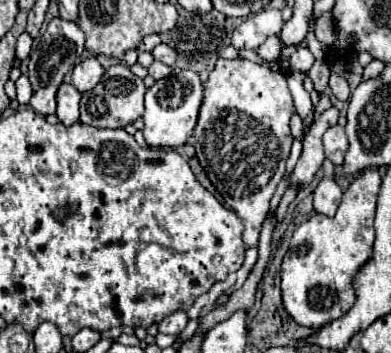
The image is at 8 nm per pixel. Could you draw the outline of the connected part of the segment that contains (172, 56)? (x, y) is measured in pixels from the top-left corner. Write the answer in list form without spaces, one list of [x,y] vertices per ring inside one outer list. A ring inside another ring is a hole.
[[[160,43],[158,47],[154,47],[152,49],[152,55],[154,55],[154,59],[156,61],[162,61],[162,63],[166,63],[166,65],[174,65],[174,61],[176,61],[176,53],[174,53],[174,49],[170,49],[168,45],[164,45],[164,43]]]

